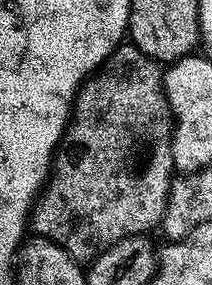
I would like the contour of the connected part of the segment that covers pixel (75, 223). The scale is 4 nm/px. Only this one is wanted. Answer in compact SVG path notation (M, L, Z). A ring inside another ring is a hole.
M118 46L107 65L90 74L77 91L71 121L65 128L57 153L53 155L53 165L49 167L45 185L33 204L32 233L57 242L72 258L92 260L116 242L148 235L152 226L160 227L168 192L175 178L173 124L173 109L165 95L162 67L137 46Z

